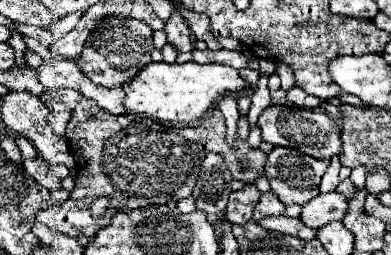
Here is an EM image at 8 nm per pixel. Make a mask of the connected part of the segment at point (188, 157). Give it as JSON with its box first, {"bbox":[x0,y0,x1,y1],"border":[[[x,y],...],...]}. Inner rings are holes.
{"bbox":[36,99,266,237],"border":[[[86,99],[72,111],[66,137],[70,153],[76,159],[76,187],[68,201],[42,209],[36,219],[70,237],[96,235],[100,227],[110,223],[114,211],[146,207],[156,203],[156,197],[164,195],[174,201],[190,197],[196,185],[200,163],[208,151],[222,153],[234,179],[242,179],[246,183],[254,183],[254,179],[264,173],[266,163],[266,153],[260,149],[250,149],[248,143],[238,141],[238,149],[230,149],[226,145],[226,125],[220,111],[208,113],[206,123],[200,123],[198,127],[176,129],[138,115],[112,115]],[[244,167],[252,167],[252,171],[242,171]],[[98,197],[110,197],[110,207],[102,217],[90,217],[90,207]]]}

